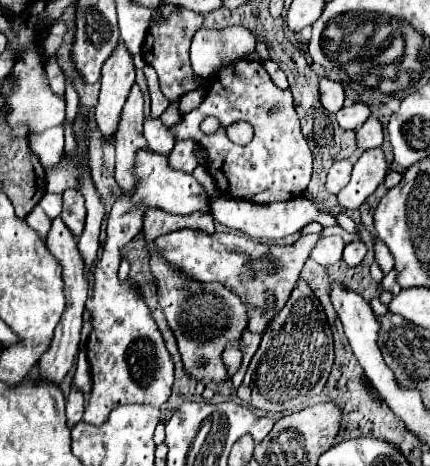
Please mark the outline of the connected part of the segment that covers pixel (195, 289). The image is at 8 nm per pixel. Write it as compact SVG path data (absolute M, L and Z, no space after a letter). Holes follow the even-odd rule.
M150 251L150 269L156 279L160 307L164 309L168 325L176 335L186 371L194 379L228 379L220 353L224 351L224 345L228 341L242 335L248 321L246 305L240 303L240 299L220 283L194 283L190 279L184 279L184 275L180 275L172 265L164 263L154 251ZM198 357L206 357L204 367L198 367Z

